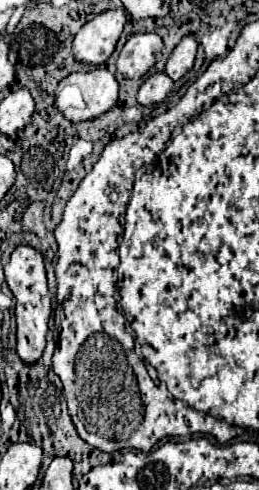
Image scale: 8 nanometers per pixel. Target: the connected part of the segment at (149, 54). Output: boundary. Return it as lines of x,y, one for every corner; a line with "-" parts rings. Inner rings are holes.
137,33
123,45
117,71
127,79
139,79
161,59
161,51
163,41
157,33

